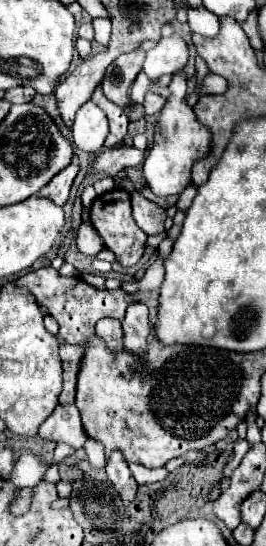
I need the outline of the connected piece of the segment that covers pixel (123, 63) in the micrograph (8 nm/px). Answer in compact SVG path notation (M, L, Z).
M134 50L130 54L122 54L118 56L106 70L104 78L102 78L102 92L108 100L116 102L120 108L128 108L130 106L130 98L128 98L128 90L134 82L134 78L140 74L142 70L142 62L144 62L144 52L142 50Z

